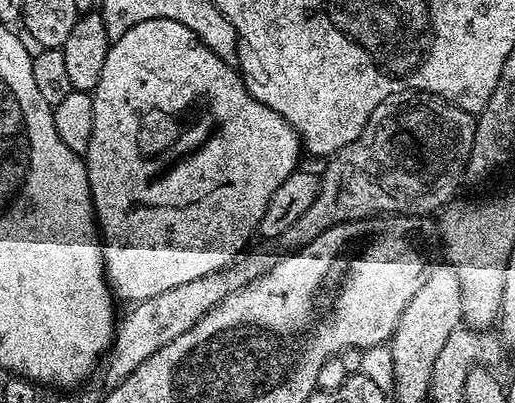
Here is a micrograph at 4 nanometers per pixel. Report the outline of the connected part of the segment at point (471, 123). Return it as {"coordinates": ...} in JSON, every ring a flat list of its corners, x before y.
{"coordinates":[[402,91,396,95,390,95,389,98,381,101,377,105,377,109,373,109,373,113,369,117,365,129,356,139,328,158,328,168,325,169,319,180,318,197,313,201,313,205,309,205,309,209,305,209,305,213,296,223,289,225,289,229,281,237,281,243,284,243,287,249,298,249,306,247,308,243,312,243,318,235,325,233,330,227,336,227,349,221,369,219,376,215,409,215,420,217,419,215,427,215,430,211,434,211,435,213,447,207,456,198,457,193,455,193,455,190,458,189,459,182,465,179,467,175,467,162,471,159,471,150,473,149,473,141,475,140,475,125,476,120,473,118,472,112,462,111,461,108,455,107,443,99,439,99,436,95,429,95,422,91]]}

